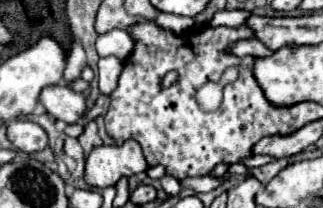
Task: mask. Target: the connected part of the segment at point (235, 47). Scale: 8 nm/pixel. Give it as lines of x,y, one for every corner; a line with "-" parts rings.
248,38
248,40
238,40
236,44
232,44
228,48
230,54
234,56
270,56
272,52
268,48
264,48
264,44
260,44
260,40
256,38

